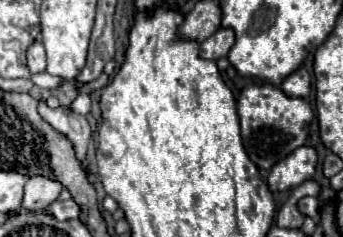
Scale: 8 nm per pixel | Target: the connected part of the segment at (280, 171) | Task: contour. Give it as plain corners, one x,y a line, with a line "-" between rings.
298,147
286,159
278,161
268,175
270,191
288,191
302,185
316,171
316,151
312,147

